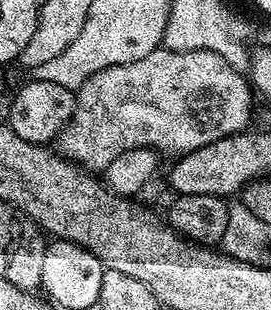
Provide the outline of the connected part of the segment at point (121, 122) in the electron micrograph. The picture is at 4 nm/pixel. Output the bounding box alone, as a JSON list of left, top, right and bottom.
[59,47,255,171]

